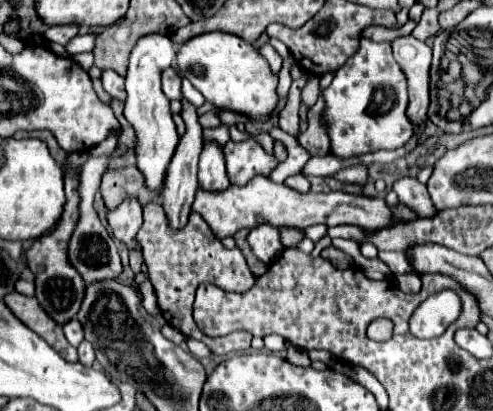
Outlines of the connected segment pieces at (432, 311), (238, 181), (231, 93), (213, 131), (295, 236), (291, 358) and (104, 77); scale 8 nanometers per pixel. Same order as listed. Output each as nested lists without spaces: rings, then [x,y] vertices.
[[[443,290],[429,296],[411,316],[411,332],[417,338],[435,338],[459,316],[461,300],[453,290]]]
[[[253,136],[241,142],[229,140],[223,146],[223,156],[227,176],[233,186],[247,184],[255,176],[269,176],[269,172],[275,170],[279,164],[279,160],[273,154],[265,152],[265,148]]]
[[[207,32],[185,42],[177,52],[177,66],[185,70],[189,82],[219,110],[233,110],[249,120],[267,122],[277,108],[277,76],[257,48],[227,32]]]
[[[219,126],[219,128],[203,128],[203,142],[209,140],[213,144],[225,144],[229,140],[229,130],[227,126]]]
[[[283,228],[283,230],[281,230],[281,242],[283,242],[283,246],[287,246],[287,248],[295,246],[303,236],[305,236],[305,234],[299,232],[299,230],[295,230],[295,228]]]
[[[289,346],[287,348],[287,362],[289,364],[295,364],[295,366],[309,366],[311,364],[307,352],[305,350],[299,350],[297,346]]]
[[[109,70],[109,72],[103,72],[101,74],[101,82],[103,82],[103,88],[105,92],[115,98],[115,100],[125,100],[125,80],[123,76],[119,76],[117,72]]]

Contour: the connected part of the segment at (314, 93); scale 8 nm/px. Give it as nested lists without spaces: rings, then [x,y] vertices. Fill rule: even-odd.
[[[309,76],[305,88],[301,90],[301,98],[309,108],[317,102],[317,98],[319,98],[319,78],[317,76]]]

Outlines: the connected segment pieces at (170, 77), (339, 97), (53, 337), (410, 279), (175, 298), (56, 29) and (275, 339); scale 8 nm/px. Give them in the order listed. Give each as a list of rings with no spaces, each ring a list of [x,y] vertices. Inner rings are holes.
[[[165,68],[165,72],[161,74],[161,86],[169,100],[181,98],[181,78],[177,76],[177,72],[173,68]]]
[[[361,38],[359,50],[337,70],[333,82],[321,90],[325,100],[325,124],[329,124],[331,154],[339,158],[363,156],[375,150],[395,150],[413,136],[413,126],[405,116],[407,80],[393,60],[391,42]]]
[[[11,292],[9,296],[3,298],[3,302],[27,328],[37,332],[37,336],[41,336],[53,350],[57,350],[63,360],[67,360],[67,362],[77,362],[79,360],[77,348],[73,348],[65,340],[65,334],[61,330],[61,326],[45,314],[45,310],[37,304],[35,298]]]
[[[397,274],[395,282],[403,292],[419,292],[421,290],[421,280],[417,274],[405,274],[405,276]]]
[[[149,202],[143,206],[143,228],[137,232],[135,240],[143,250],[143,260],[147,264],[149,280],[157,294],[159,310],[171,326],[179,328],[189,338],[203,340],[213,350],[213,354],[229,354],[229,352],[251,348],[249,332],[233,332],[229,336],[209,338],[197,328],[193,314],[191,314],[195,290],[201,282],[211,282],[223,290],[235,290],[235,292],[249,290],[255,284],[255,276],[251,274],[251,270],[245,262],[245,256],[241,254],[239,248],[227,250],[213,236],[213,232],[205,224],[205,220],[201,220],[201,216],[197,216],[197,212],[189,214],[185,228],[171,230],[167,212],[161,206],[161,202]]]
[[[67,24],[67,26],[51,26],[43,38],[47,42],[57,42],[61,46],[67,46],[67,42],[79,32],[79,26],[73,26],[73,24]]]
[[[271,334],[271,336],[265,336],[263,338],[265,340],[265,348],[267,350],[271,350],[271,352],[279,352],[279,350],[285,350],[285,340],[281,338],[281,336],[277,336],[277,334]]]

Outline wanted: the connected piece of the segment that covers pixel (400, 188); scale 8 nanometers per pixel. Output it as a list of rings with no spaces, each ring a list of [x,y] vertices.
[[[401,178],[393,184],[393,190],[397,192],[401,204],[405,204],[409,210],[413,210],[419,218],[435,216],[437,210],[433,208],[433,202],[429,200],[427,186],[417,182],[415,178]]]

